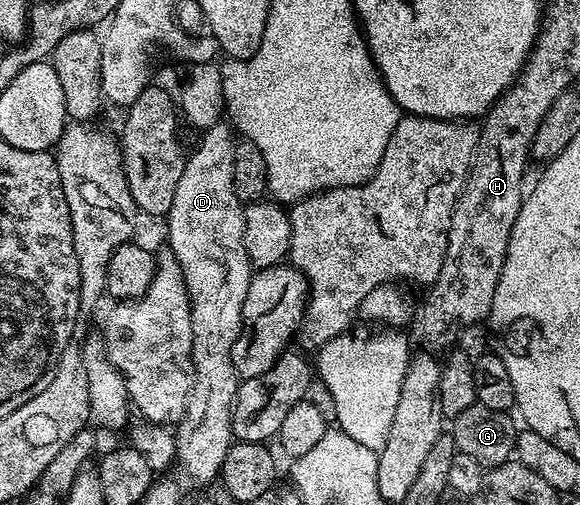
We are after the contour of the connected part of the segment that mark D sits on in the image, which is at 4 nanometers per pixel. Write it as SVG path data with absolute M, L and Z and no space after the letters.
M221 120L201 136L203 138L199 140L198 147L189 151L180 184L176 184L176 196L172 196L172 208L165 215L164 223L166 222L166 234L170 237L169 253L173 254L184 272L192 316L194 387L190 390L186 413L176 426L176 470L182 473L184 481L206 486L213 478L215 481L219 477L224 456L228 456L234 438L234 401L238 399L240 379L230 350L242 331L244 296L248 296L252 267L244 248L244 204L236 196L232 180L232 168L236 160L235 131Z

